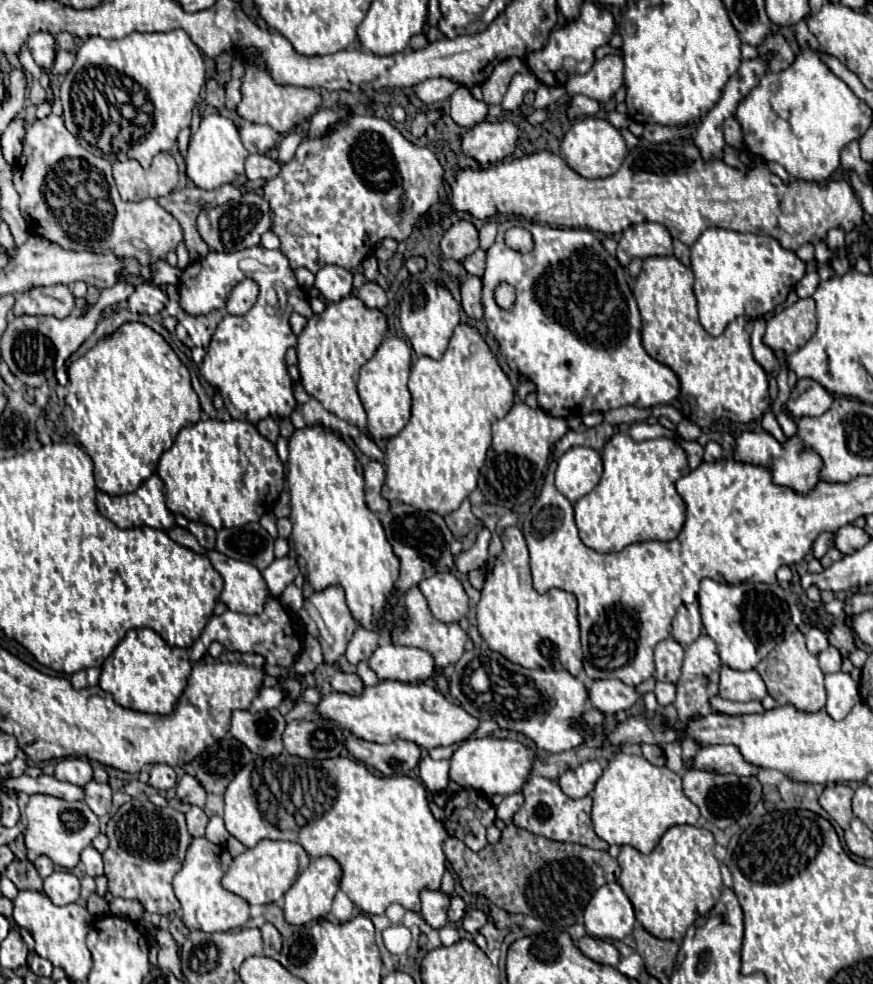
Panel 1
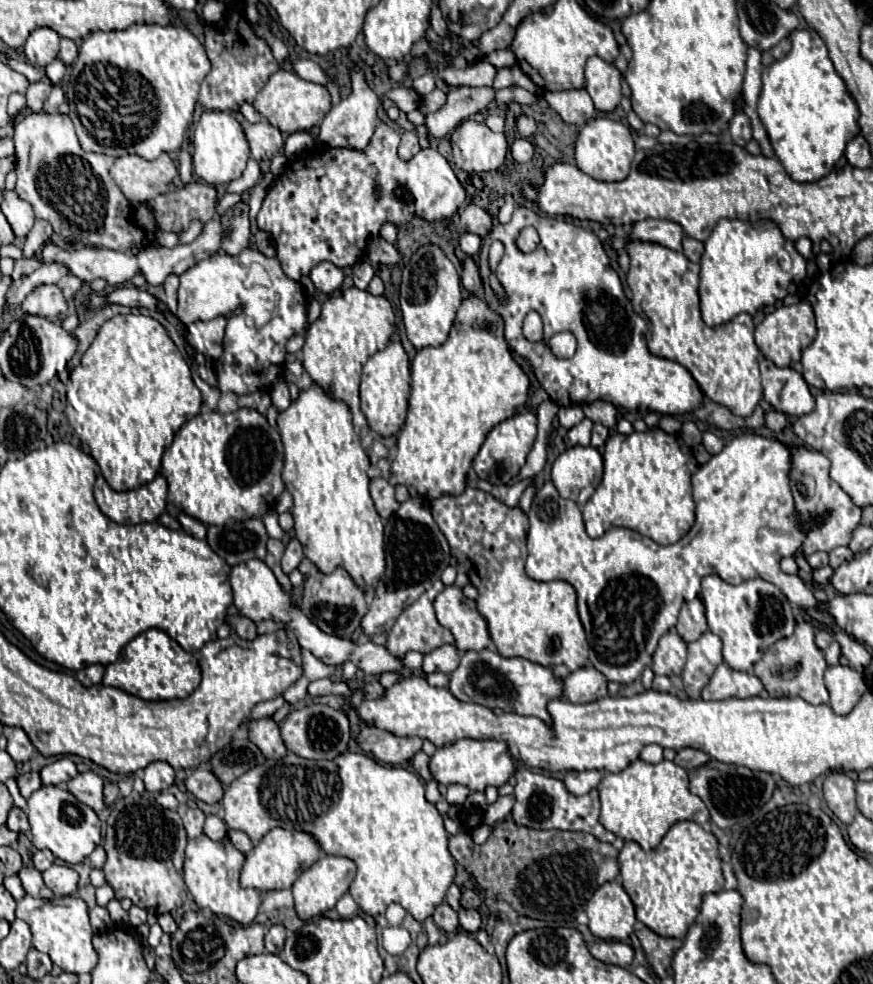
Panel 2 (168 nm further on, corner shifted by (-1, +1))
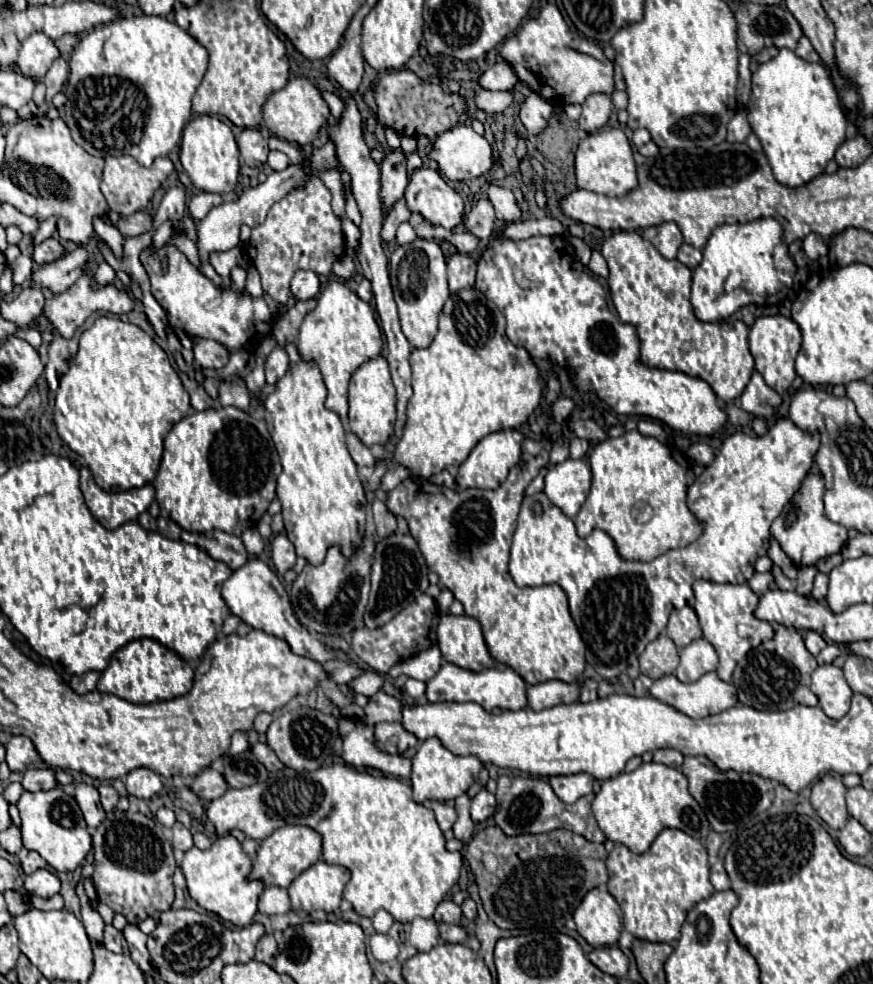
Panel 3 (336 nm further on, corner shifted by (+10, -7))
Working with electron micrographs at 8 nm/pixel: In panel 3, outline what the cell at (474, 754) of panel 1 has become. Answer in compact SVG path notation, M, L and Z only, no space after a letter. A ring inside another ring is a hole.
M437 737L425 739L417 753L411 759L413 773L411 773L411 787L413 787L413 801L449 801L463 795L479 777L483 763L475 755L453 755L443 747Z

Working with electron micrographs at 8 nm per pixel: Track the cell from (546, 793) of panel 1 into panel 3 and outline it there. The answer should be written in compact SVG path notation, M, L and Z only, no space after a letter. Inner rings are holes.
M499 777L497 779L497 811L493 815L495 823L503 829L505 835L523 835L523 833L547 833L553 829L567 829L583 835L587 841L603 843L605 835L599 831L595 823L595 815L591 811L593 795L581 797L577 803L563 803L551 789L545 779L539 777Z

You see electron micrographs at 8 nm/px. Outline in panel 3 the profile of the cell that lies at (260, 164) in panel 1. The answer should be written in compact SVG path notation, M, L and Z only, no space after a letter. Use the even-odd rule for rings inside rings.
M197 193L197 195L191 199L191 203L189 203L189 215L191 215L191 219L197 223L197 221L201 221L201 219L207 215L207 211L209 211L211 207L221 205L221 203L223 203L221 195L215 195L215 193Z

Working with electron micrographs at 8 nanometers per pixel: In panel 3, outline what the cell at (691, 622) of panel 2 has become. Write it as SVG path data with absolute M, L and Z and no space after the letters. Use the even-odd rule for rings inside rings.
M687 605L687 607L671 613L669 623L667 623L667 635L673 639L673 643L677 647L685 647L691 641L701 637L701 627L699 627L693 607Z

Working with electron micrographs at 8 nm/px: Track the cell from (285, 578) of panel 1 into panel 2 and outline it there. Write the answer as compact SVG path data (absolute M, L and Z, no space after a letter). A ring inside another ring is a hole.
M290 539L288 547L286 547L286 553L284 553L284 557L282 557L282 571L288 575L290 571L294 571L294 569L300 565L302 559L304 559L304 555L302 555L302 545L300 545L296 539Z

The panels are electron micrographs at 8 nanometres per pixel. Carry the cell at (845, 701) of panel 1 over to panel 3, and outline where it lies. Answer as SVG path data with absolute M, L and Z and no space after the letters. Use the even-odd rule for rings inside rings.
M823 665L813 671L811 691L819 697L819 707L831 719L841 719L851 705L853 691L847 685L843 671L835 665Z

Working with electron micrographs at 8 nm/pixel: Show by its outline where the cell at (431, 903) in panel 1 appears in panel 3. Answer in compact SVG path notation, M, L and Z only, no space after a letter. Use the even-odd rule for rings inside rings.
M439 923L439 933L441 939L447 943L465 943L467 941L467 929L463 925L449 925L449 923Z

